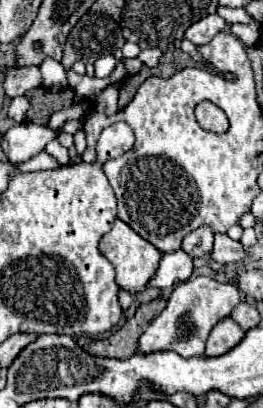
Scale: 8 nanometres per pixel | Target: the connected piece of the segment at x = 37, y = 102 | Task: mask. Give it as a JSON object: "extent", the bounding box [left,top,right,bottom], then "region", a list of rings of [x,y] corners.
{"extent":[25,86,74,125],"region":[[[42,86],[26,92],[25,95],[30,97],[30,109],[26,113],[26,119],[36,123],[36,125],[46,125],[50,115],[60,111],[62,103],[64,105],[72,105],[72,99],[74,99],[72,89],[50,93],[50,91],[46,91]]]}

